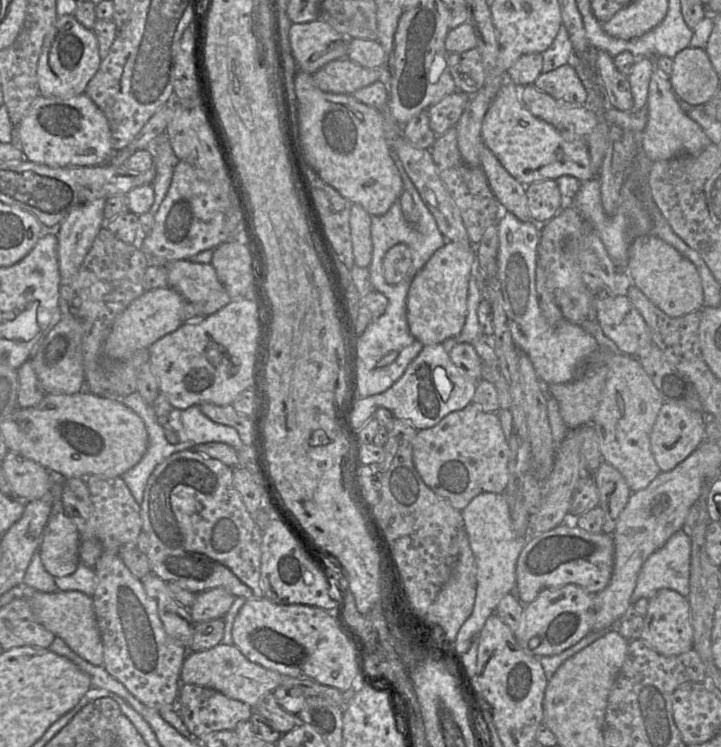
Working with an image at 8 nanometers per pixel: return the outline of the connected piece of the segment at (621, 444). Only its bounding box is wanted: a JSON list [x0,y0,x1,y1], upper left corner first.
[592,351,663,492]

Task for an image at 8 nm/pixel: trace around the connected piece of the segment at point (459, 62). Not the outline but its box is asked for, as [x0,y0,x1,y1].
[448,48,484,94]

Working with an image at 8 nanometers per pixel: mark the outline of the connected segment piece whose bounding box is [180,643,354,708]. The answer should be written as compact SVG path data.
M223 643L208 650L190 652L183 662L180 678L181 685L196 684L211 688L252 708L263 695L273 692L280 686L298 688L304 693L306 698L311 696L329 698L339 707L345 707L354 692L354 690L342 692L337 688L319 684L310 678L291 677L266 669L249 661L234 644L226 645Z

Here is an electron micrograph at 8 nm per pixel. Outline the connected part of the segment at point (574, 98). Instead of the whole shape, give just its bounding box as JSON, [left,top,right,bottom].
[533,64,588,105]

